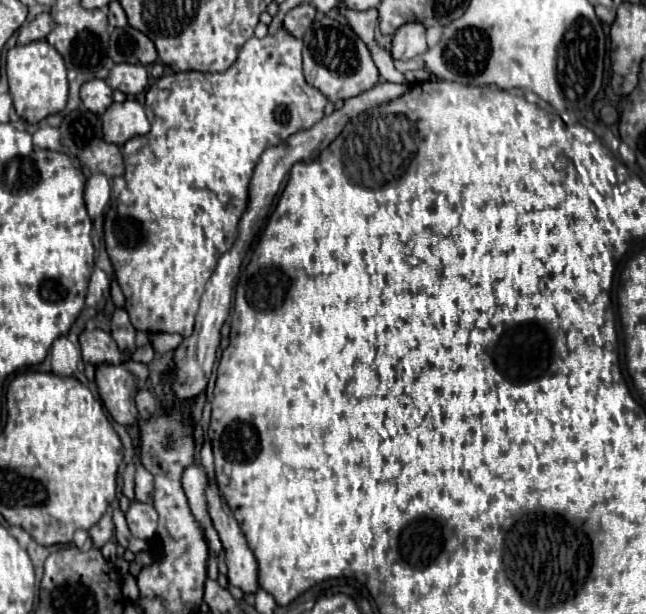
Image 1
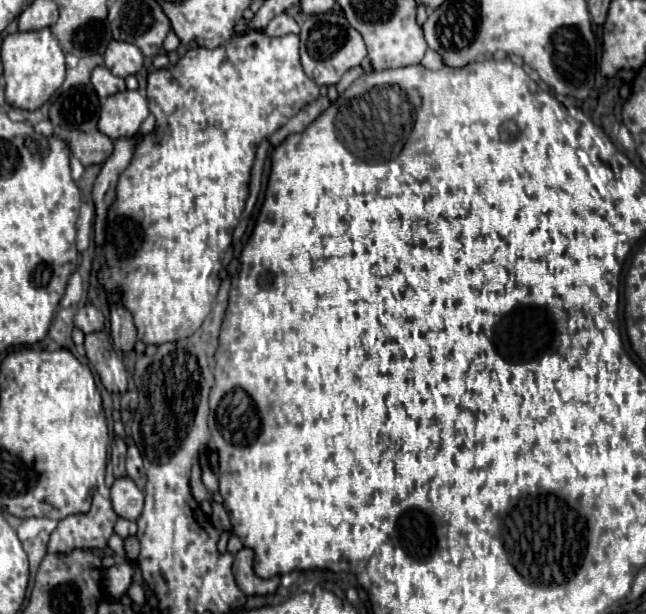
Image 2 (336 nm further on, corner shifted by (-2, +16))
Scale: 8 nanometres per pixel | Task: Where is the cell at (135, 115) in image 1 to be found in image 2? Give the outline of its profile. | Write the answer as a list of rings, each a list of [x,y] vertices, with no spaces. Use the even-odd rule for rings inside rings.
[[[124,90],[106,98],[98,120],[98,130],[112,140],[128,138],[138,132],[148,114],[146,98],[138,90]]]

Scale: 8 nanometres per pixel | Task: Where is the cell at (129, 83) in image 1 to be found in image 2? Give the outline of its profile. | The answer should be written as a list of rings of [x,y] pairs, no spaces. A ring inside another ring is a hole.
[[[112,40],[104,54],[106,68],[114,76],[120,76],[120,78],[136,74],[142,68],[142,62],[144,62],[142,52],[134,44],[128,44],[128,42]]]

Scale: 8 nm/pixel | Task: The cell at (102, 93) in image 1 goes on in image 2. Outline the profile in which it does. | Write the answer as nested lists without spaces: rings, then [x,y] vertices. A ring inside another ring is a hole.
[[[96,66],[92,70],[92,86],[94,86],[94,90],[98,92],[100,98],[106,98],[106,96],[112,96],[116,92],[126,90],[124,78],[114,76],[106,66]]]

